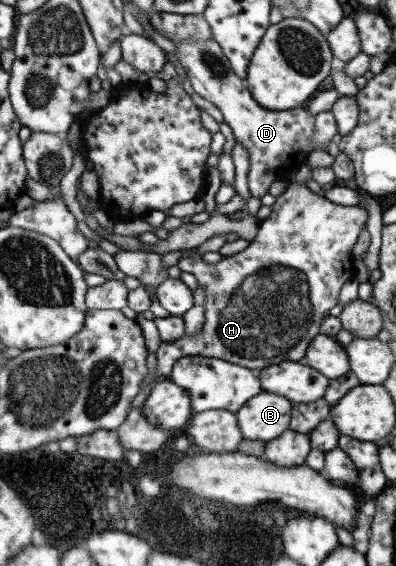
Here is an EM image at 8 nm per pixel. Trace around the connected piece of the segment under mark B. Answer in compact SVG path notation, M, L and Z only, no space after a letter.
M266 390L237 412L245 438L269 443L291 428L293 406L289 398Z

